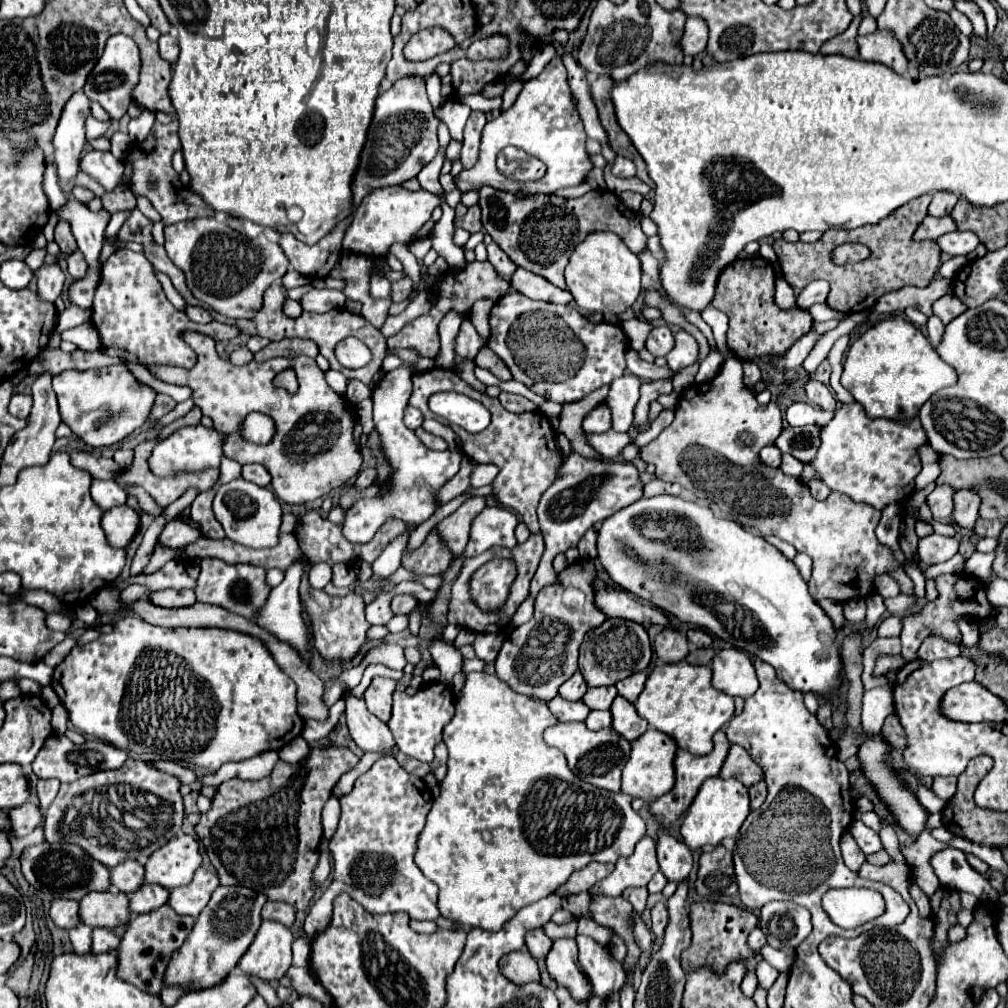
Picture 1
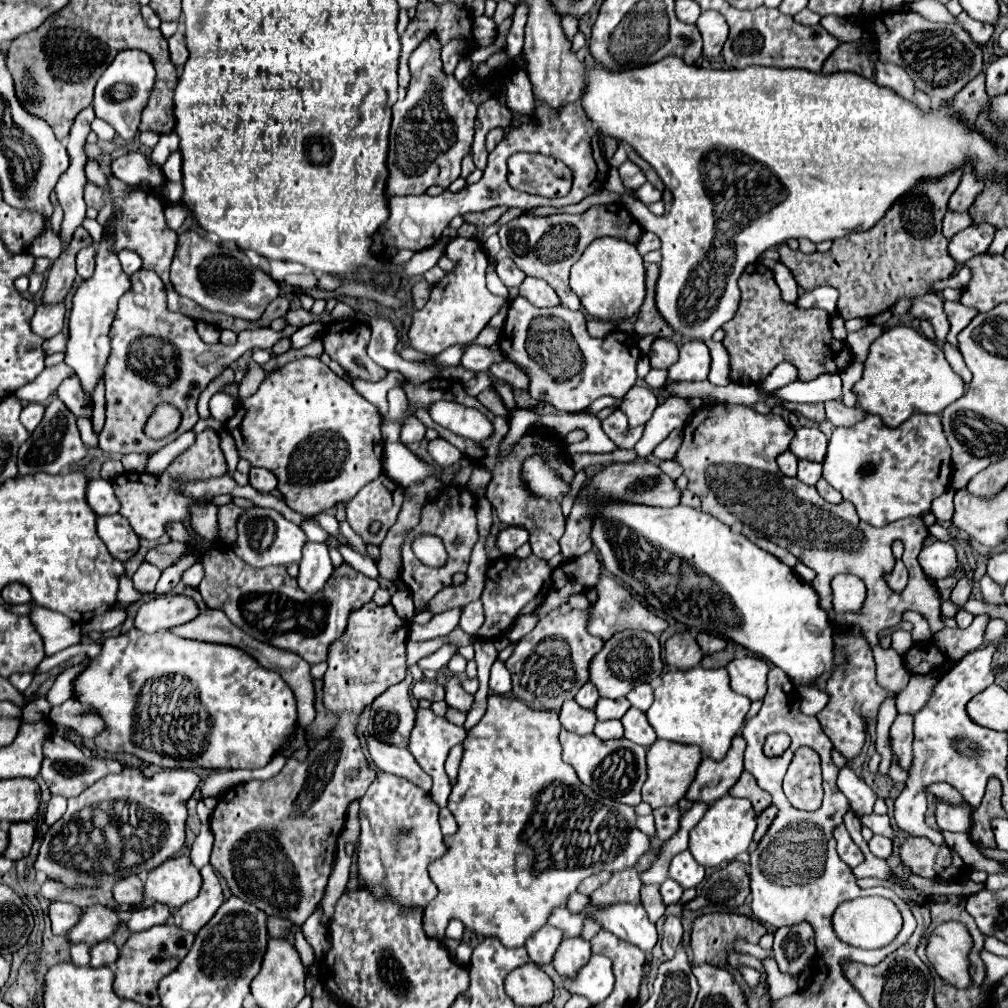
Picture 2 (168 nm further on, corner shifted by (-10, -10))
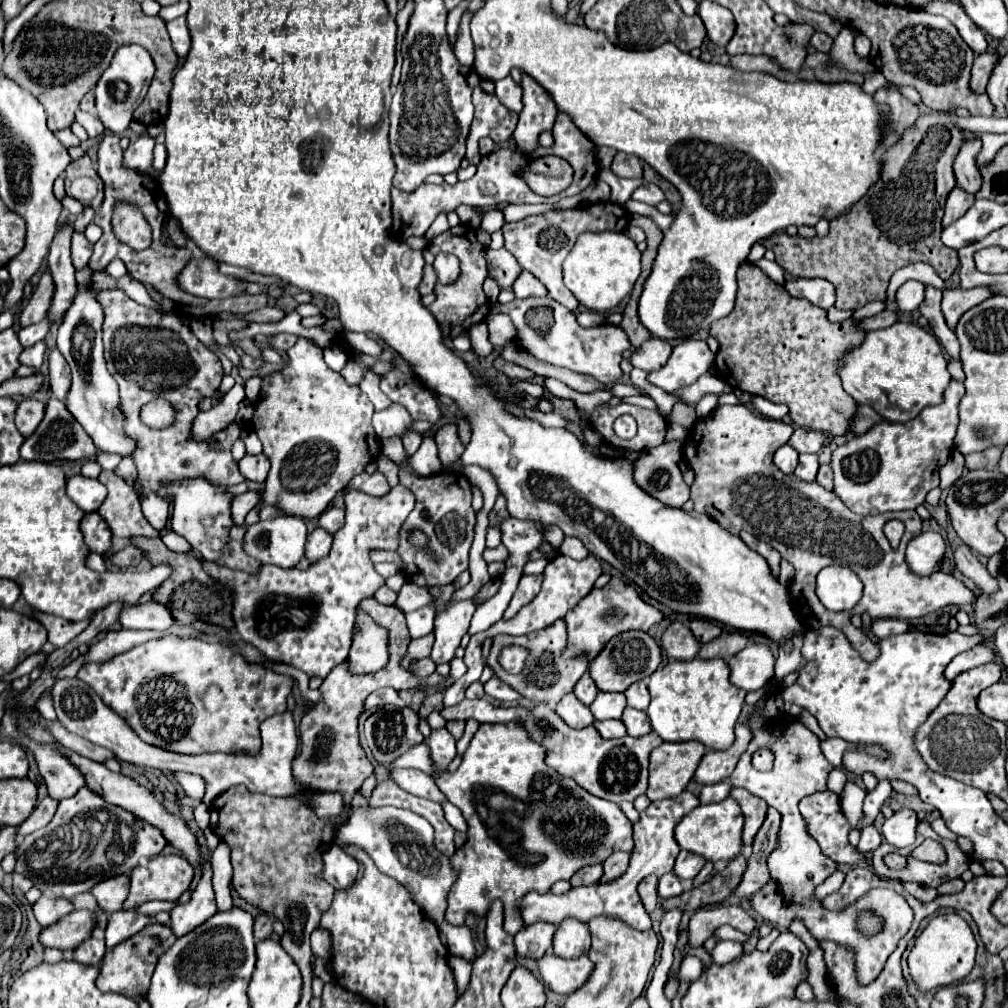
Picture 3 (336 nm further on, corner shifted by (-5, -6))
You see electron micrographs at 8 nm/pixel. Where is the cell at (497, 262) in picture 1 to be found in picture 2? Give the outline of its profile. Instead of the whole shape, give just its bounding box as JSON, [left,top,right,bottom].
[497,258,525,288]

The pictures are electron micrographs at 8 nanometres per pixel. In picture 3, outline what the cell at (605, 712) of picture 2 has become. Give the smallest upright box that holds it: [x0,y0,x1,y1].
[590,692,626,720]

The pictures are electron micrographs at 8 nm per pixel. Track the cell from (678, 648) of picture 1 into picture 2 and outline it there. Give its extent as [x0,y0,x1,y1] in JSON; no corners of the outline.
[665,632,703,670]

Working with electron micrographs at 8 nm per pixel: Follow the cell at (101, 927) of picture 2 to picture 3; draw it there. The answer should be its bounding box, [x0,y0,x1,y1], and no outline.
[40,910,96,950]

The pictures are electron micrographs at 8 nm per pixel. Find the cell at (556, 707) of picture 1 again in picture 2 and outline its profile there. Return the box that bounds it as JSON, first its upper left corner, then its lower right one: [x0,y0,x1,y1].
[559,700,597,734]

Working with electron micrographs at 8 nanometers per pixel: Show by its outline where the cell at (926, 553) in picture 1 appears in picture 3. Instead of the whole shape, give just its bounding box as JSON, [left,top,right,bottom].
[906,532,946,576]

